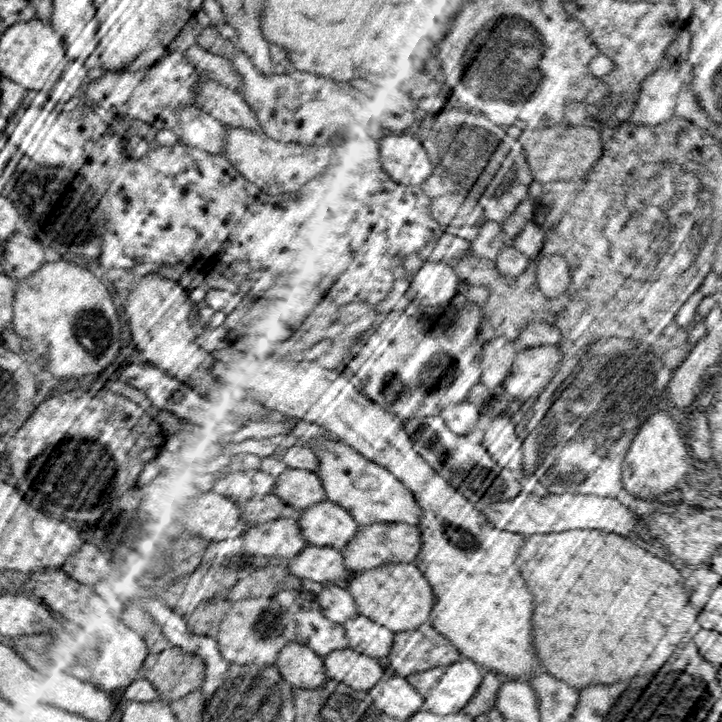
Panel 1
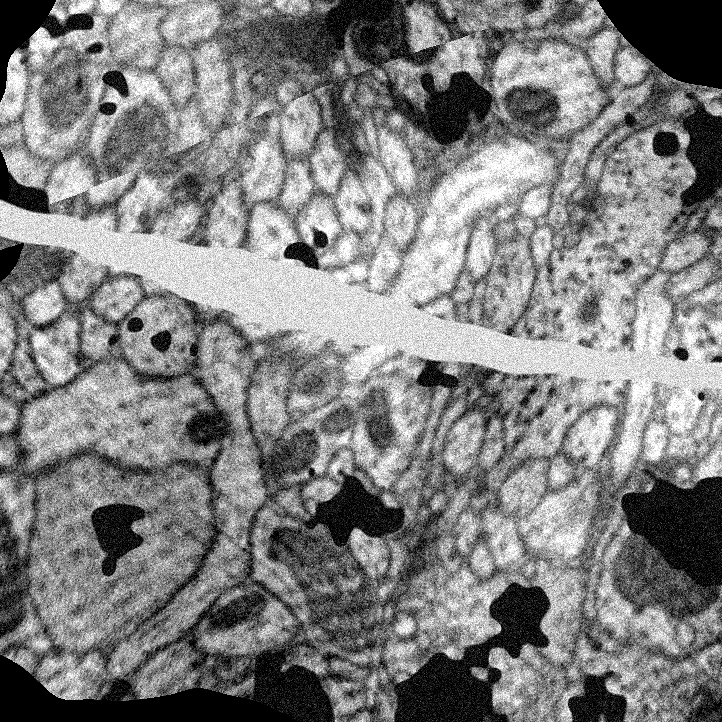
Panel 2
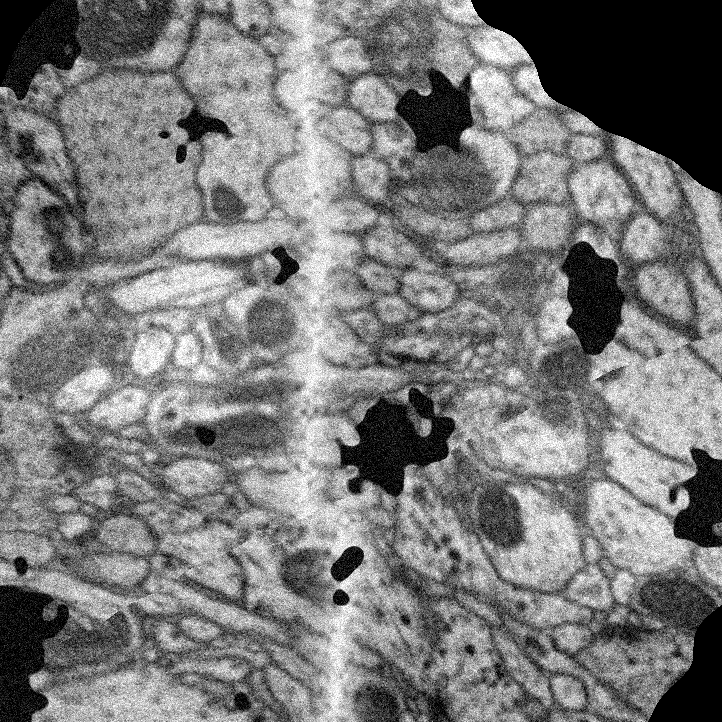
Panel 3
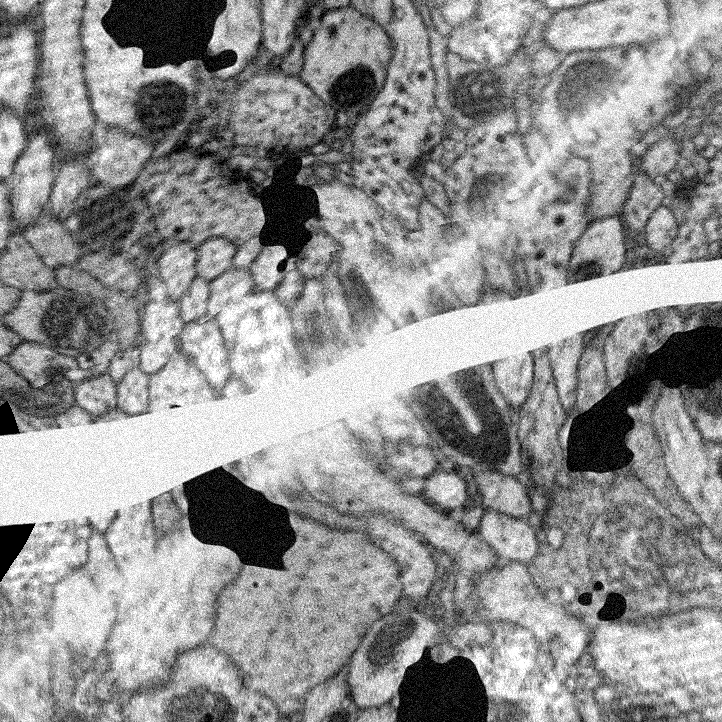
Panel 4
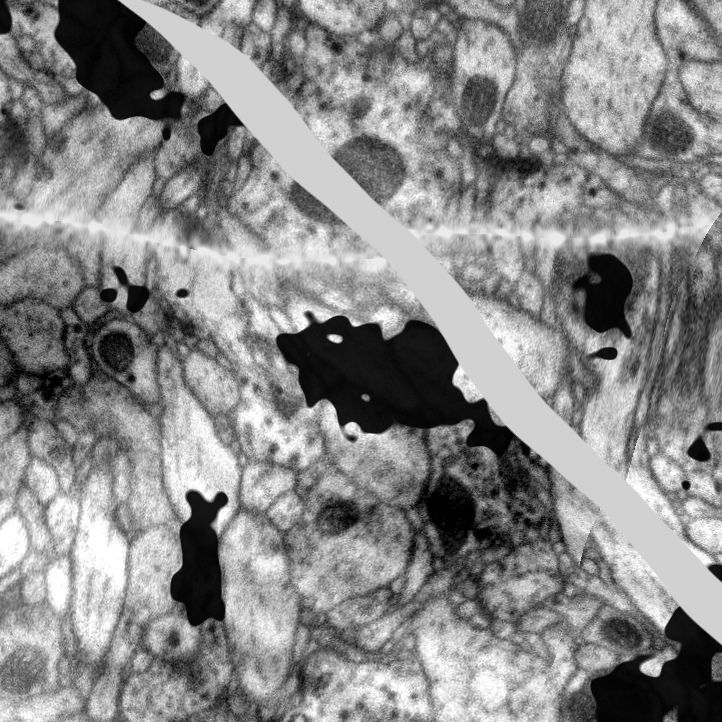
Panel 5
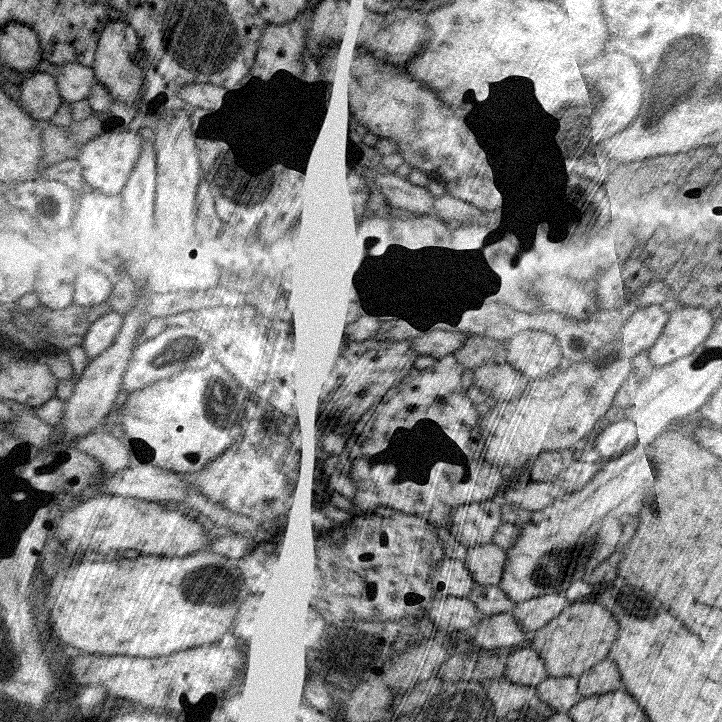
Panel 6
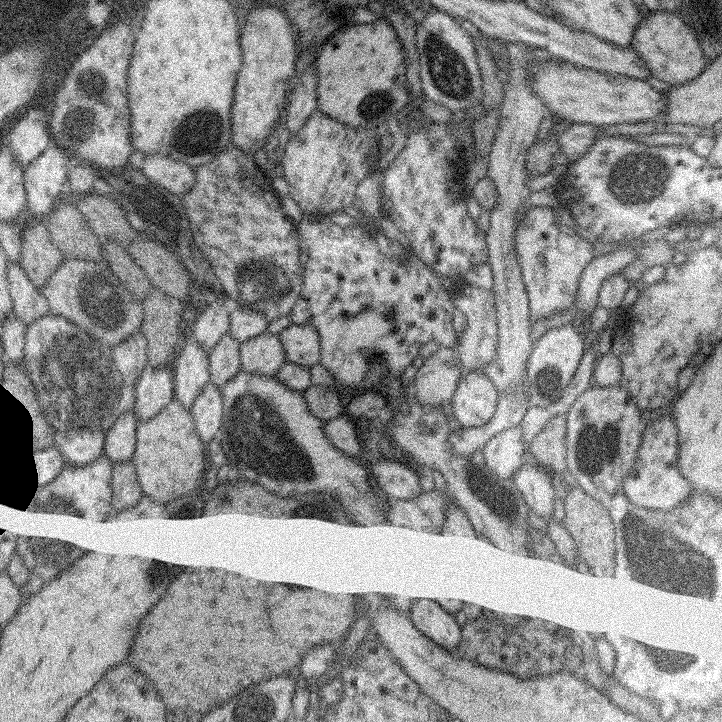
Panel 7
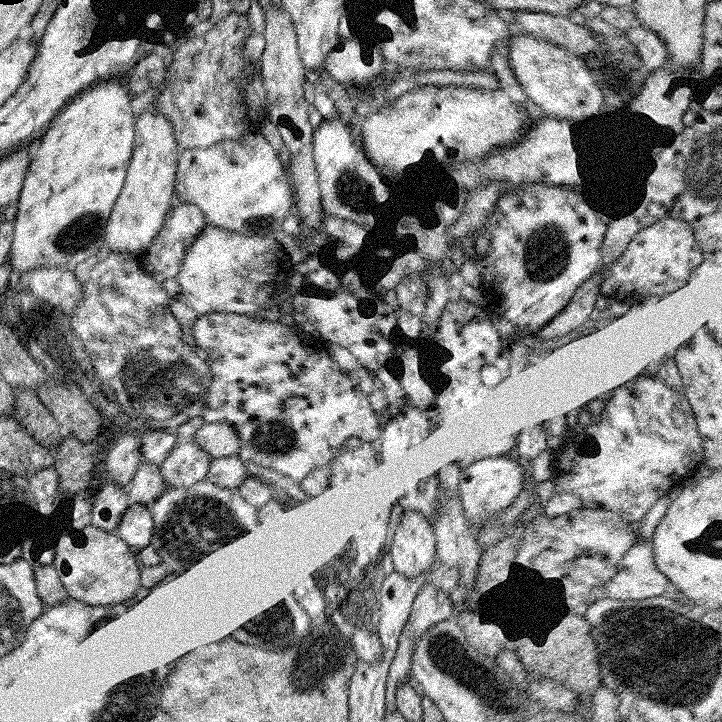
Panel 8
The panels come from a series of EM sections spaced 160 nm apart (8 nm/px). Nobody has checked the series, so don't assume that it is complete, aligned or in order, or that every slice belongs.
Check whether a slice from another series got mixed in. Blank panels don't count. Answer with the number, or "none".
5

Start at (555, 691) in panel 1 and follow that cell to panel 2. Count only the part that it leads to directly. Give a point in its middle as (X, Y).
(5, 453)

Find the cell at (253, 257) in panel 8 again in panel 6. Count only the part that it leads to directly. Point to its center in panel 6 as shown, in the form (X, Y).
(263, 475)

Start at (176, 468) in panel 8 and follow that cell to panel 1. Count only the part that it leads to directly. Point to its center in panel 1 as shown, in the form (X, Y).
(297, 487)

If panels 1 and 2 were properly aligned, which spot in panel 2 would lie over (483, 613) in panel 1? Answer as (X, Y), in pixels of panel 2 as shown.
(130, 414)

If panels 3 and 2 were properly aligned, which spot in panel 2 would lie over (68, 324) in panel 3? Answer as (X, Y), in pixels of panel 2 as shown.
(312, 581)

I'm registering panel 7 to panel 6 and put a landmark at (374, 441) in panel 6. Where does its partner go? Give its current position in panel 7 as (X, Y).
(375, 250)

